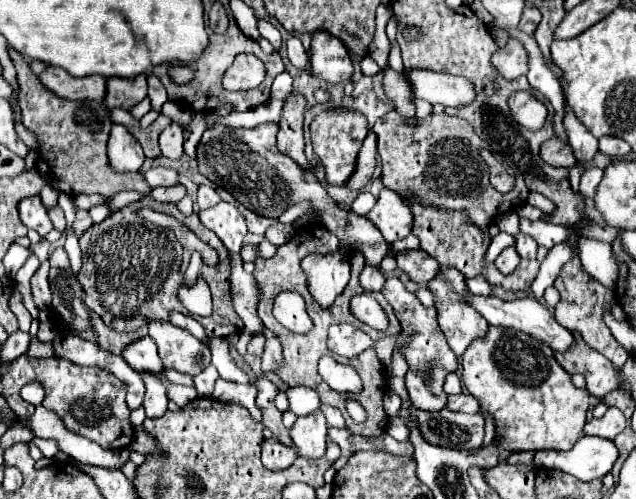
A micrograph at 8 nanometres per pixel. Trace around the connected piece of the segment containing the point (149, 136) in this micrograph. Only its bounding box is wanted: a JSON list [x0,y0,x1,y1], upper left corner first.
[129,114,172,158]

